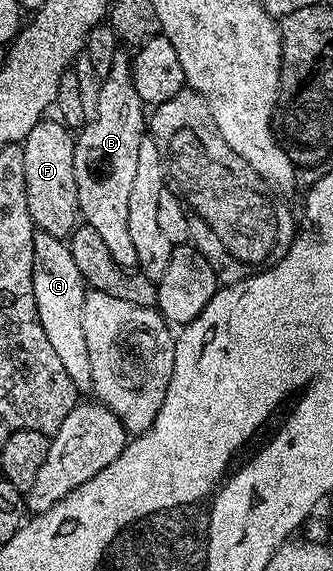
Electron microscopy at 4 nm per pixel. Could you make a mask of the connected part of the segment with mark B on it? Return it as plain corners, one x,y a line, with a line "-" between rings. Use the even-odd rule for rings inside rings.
123,51
116,52
112,56
106,73
100,80
97,107
75,137
73,179
77,185
77,199
82,220
101,235
102,242
108,247
109,254
116,264
131,271
137,266
137,253
133,248
133,238
129,235
129,190
133,187
133,178
137,172
137,147
141,147
141,139
145,135
145,113
143,117
145,104
139,98
137,87
134,85
132,62

